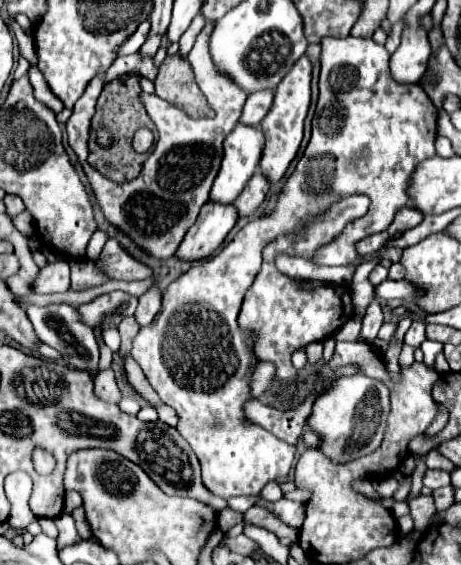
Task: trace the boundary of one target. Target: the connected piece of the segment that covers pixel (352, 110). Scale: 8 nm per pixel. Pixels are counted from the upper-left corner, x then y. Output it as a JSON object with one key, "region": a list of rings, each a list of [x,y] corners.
{"region":[[[352,35],[322,39],[320,99],[316,105],[316,117],[312,119],[312,139],[298,161],[296,171],[286,181],[274,213],[246,223],[214,257],[190,267],[176,281],[172,281],[164,291],[162,309],[156,319],[150,325],[140,327],[132,339],[134,361],[142,367],[160,399],[178,413],[180,421],[176,429],[200,461],[202,483],[208,491],[222,499],[234,495],[258,495],[266,483],[278,481],[290,473],[296,455],[296,447],[290,447],[286,441],[272,435],[272,431],[250,421],[244,413],[244,403],[252,399],[250,371],[258,363],[252,353],[256,333],[244,333],[236,319],[242,299],[260,271],[264,245],[282,233],[298,231],[304,219],[314,219],[314,215],[322,213],[330,203],[354,193],[368,195],[372,203],[404,203],[406,207],[410,203],[408,183],[412,181],[416,165],[436,155],[434,141],[438,109],[420,85],[396,83],[390,75],[388,59],[390,53],[386,47],[374,43],[372,39]]]}

